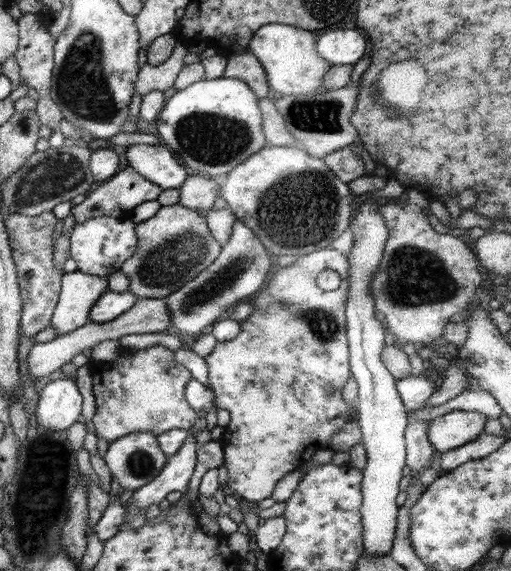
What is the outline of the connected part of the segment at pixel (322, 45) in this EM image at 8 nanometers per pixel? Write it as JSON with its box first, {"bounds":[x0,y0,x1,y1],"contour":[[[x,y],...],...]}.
{"bounds":[316,29,369,66],"contour":[[[337,29],[325,32],[316,41],[316,51],[331,66],[356,65],[369,41],[358,29]]]}

